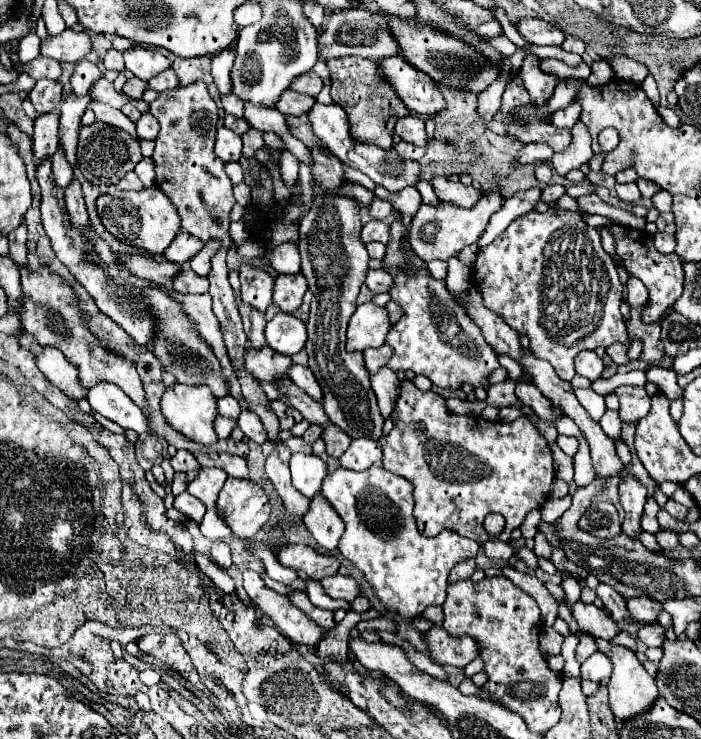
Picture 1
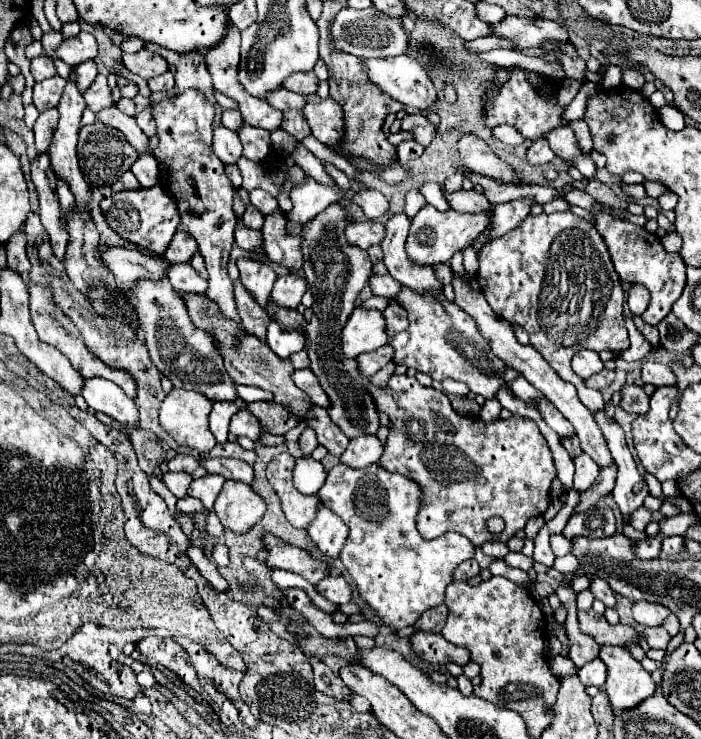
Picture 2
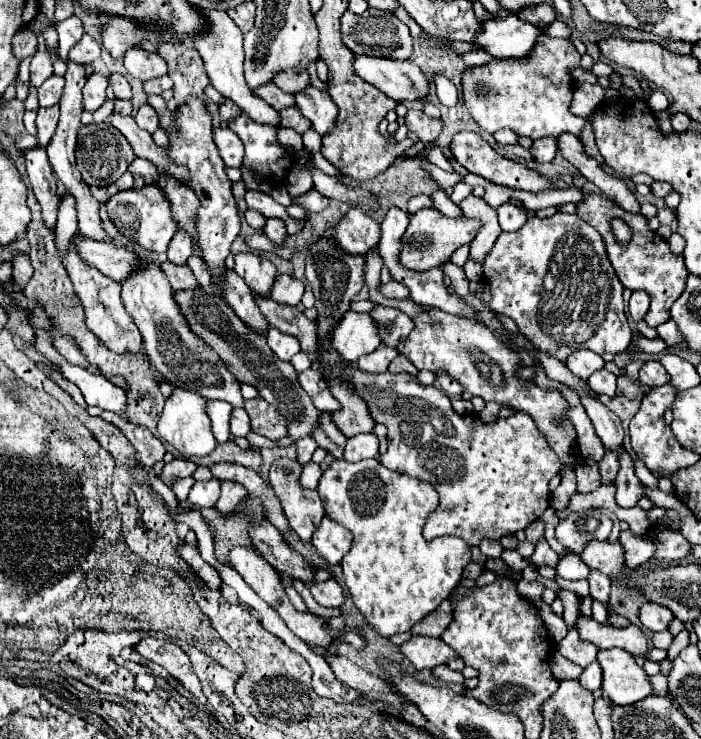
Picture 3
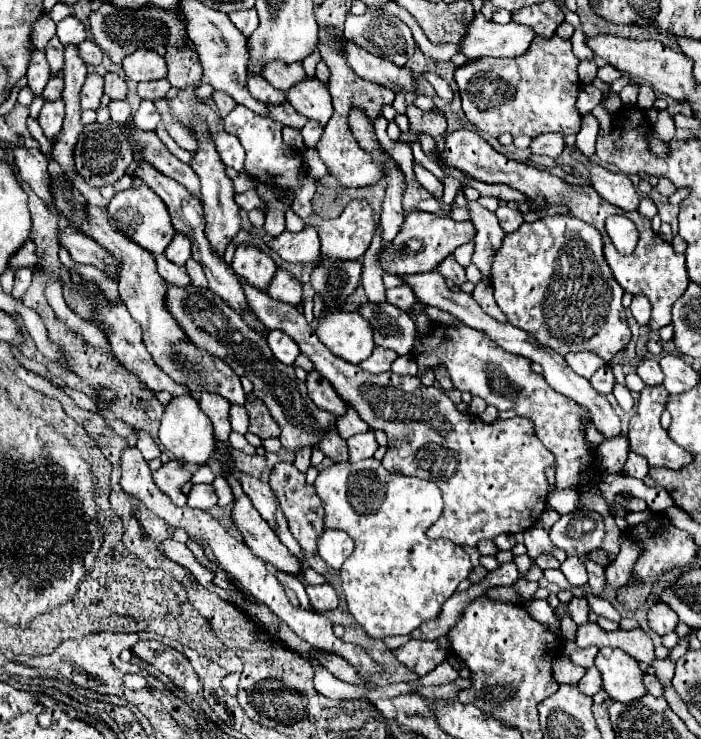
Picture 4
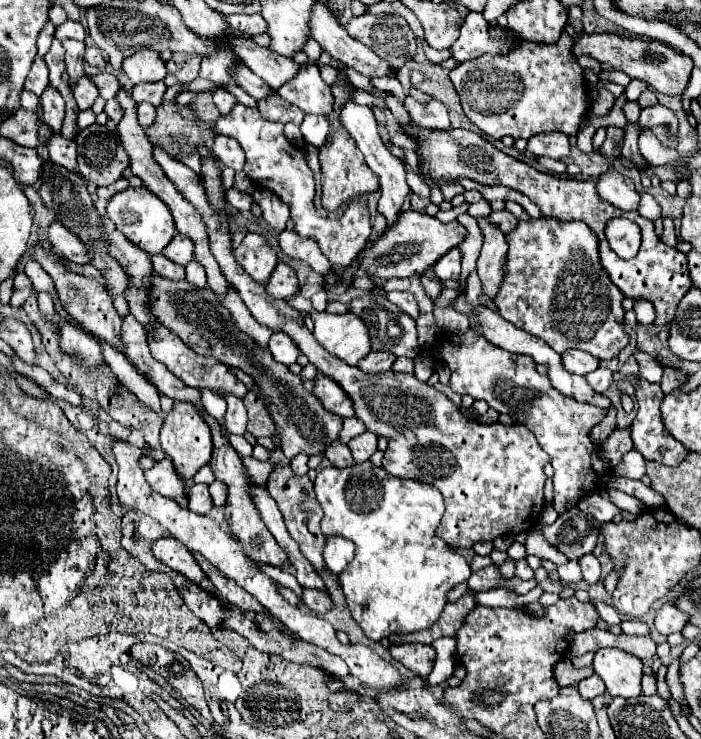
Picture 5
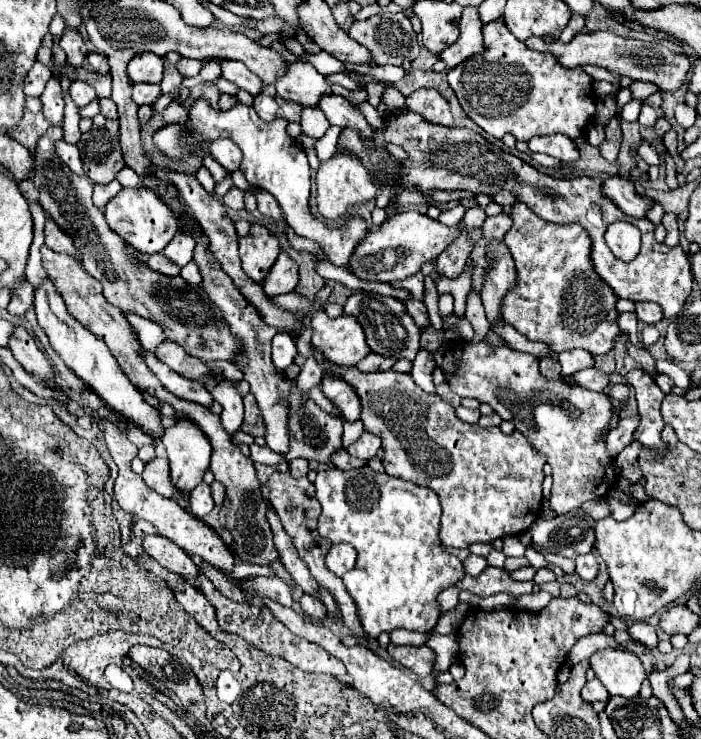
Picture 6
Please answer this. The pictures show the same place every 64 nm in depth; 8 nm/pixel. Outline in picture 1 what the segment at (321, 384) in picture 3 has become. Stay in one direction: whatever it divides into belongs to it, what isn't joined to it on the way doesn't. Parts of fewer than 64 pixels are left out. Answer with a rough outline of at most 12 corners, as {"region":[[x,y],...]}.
{"region":[[292,366],[288,378],[322,402],[322,388],[306,366]]}

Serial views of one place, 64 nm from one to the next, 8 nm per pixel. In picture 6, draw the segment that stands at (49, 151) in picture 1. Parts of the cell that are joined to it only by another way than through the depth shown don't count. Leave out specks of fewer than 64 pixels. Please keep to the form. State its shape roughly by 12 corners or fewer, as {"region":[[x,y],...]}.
{"region":[[50,78],[40,96],[50,124],[64,118],[60,80]]}

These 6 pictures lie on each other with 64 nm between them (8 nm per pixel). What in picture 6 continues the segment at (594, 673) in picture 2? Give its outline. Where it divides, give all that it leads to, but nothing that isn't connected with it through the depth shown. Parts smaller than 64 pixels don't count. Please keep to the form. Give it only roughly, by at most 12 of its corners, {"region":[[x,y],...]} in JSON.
{"region":[[586,682],[582,698],[588,704],[608,700],[608,692],[602,682]]}

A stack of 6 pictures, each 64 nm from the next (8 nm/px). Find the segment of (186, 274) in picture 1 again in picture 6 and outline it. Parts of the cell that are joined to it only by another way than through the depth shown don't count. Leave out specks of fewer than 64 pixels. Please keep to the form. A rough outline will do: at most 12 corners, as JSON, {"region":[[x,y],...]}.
{"region":[[152,254],[146,264],[164,276],[178,276],[180,266],[164,254]]}

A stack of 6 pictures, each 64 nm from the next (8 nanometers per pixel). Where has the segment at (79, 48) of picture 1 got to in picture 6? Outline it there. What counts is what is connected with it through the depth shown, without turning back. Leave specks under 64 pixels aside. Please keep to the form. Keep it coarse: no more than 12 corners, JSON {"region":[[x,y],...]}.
{"region":[[92,52],[88,62],[94,72],[110,74],[106,56]]}

